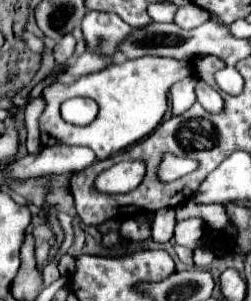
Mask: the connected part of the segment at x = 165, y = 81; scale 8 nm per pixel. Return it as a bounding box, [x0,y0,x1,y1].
[39,57,193,159]

